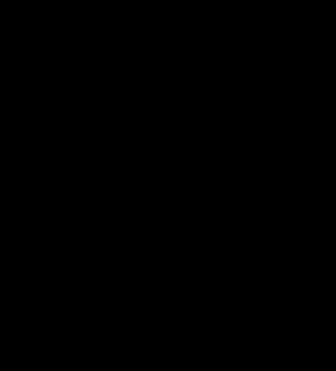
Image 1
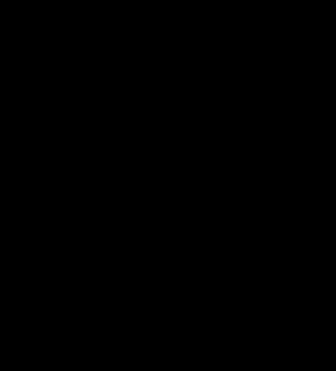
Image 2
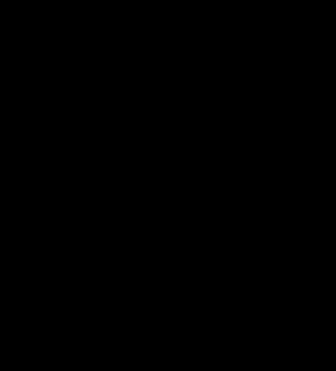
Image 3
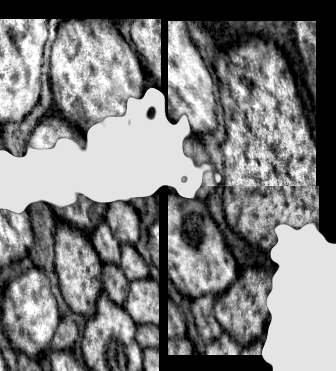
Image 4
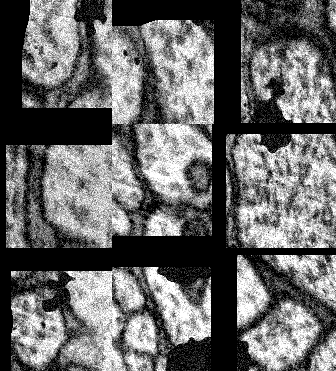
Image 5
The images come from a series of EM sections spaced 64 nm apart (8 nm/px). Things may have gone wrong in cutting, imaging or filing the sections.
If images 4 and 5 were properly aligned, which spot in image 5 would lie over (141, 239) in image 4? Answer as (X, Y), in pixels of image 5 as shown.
(137, 225)

